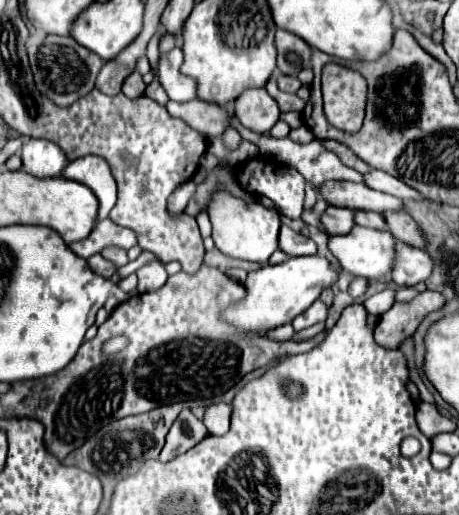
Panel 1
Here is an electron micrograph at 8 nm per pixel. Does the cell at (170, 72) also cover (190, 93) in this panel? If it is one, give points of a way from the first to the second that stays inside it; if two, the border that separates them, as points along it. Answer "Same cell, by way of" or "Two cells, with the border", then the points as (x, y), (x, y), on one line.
Same cell, by way of (177, 86)

